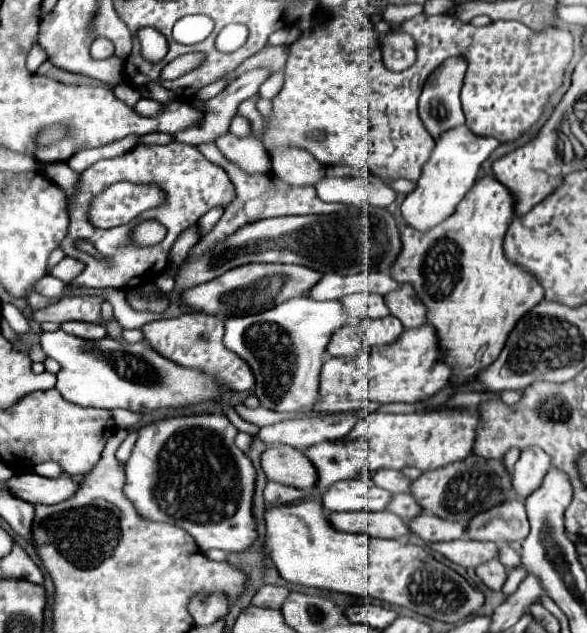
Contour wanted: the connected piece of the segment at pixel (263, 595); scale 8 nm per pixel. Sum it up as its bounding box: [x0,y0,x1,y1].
[251,586,289,608]

